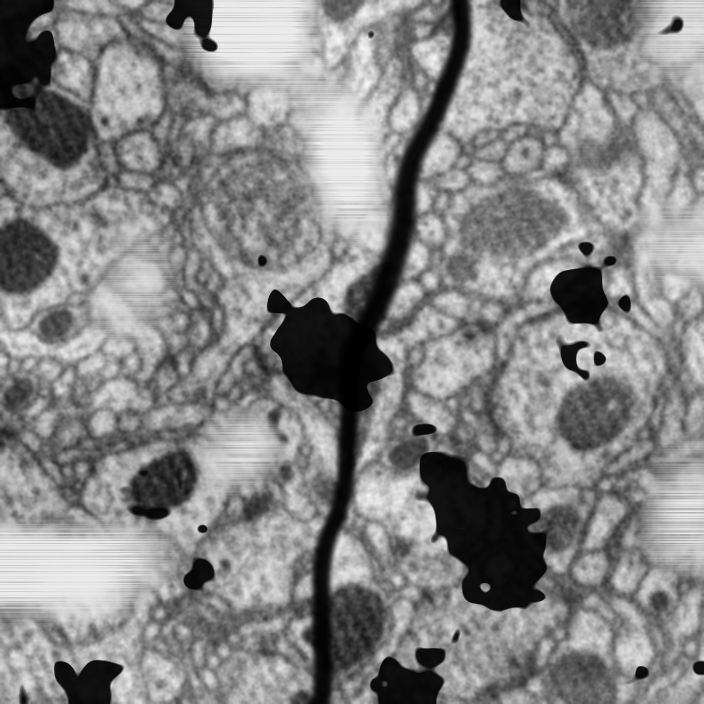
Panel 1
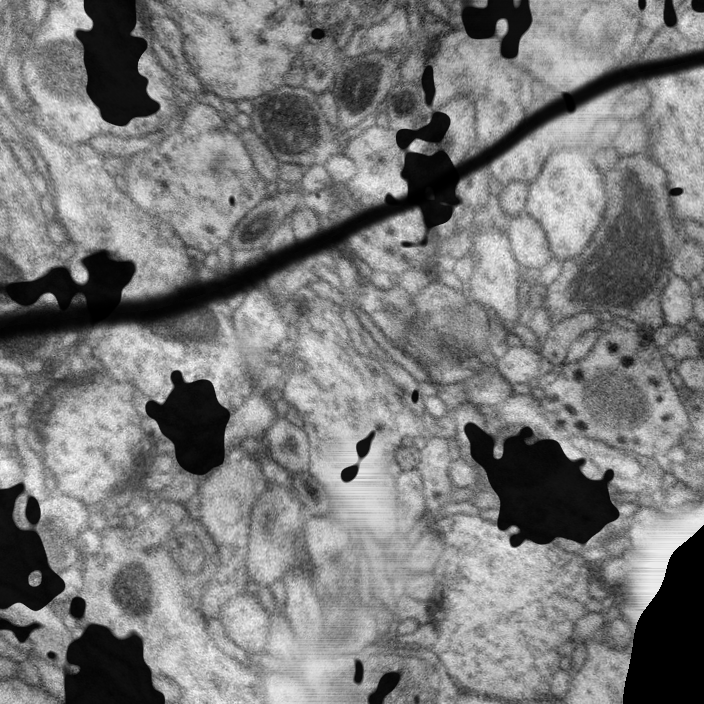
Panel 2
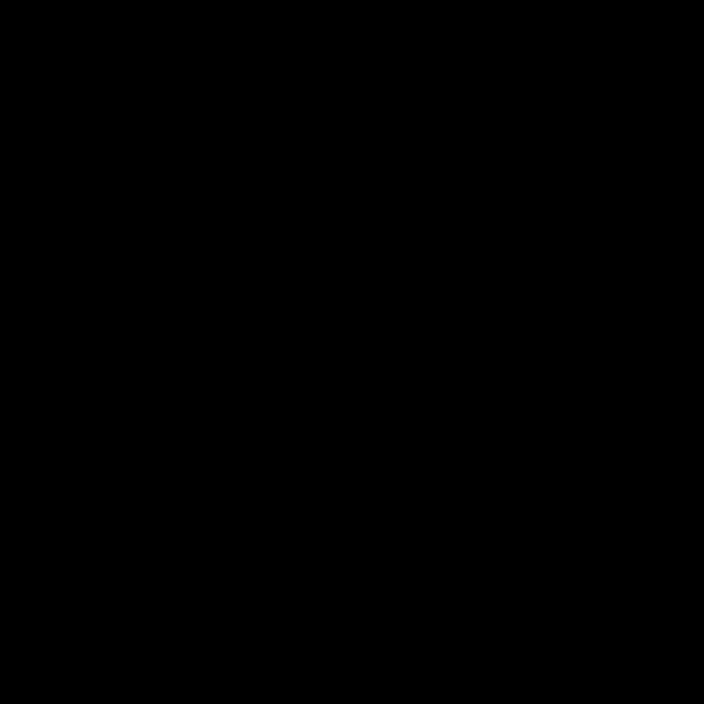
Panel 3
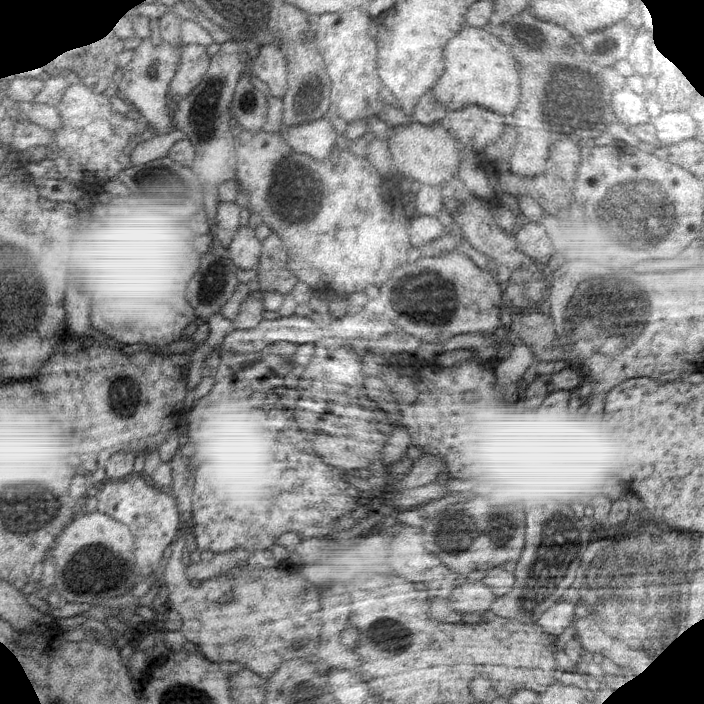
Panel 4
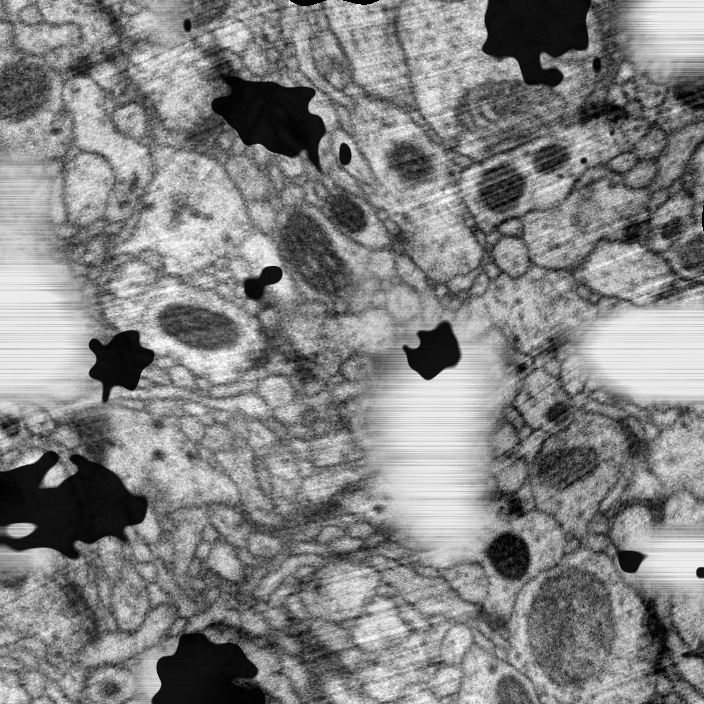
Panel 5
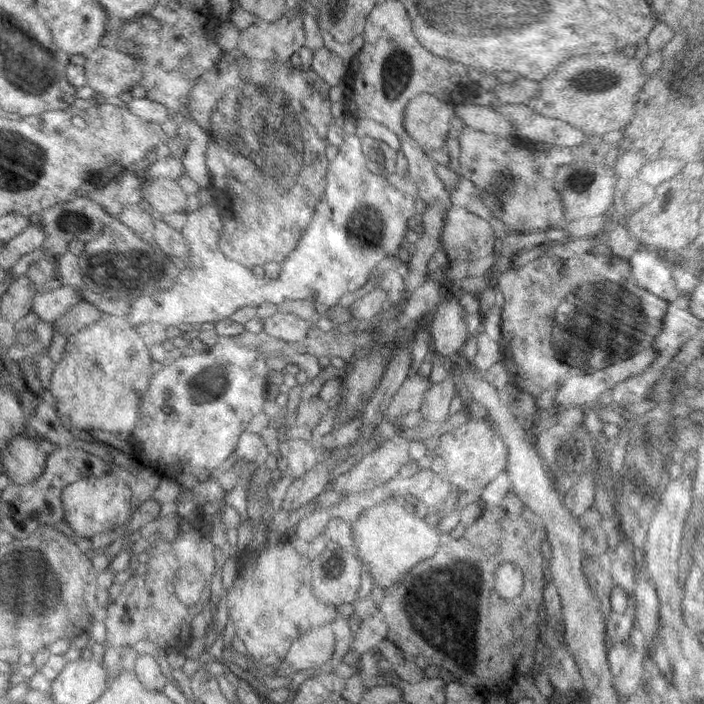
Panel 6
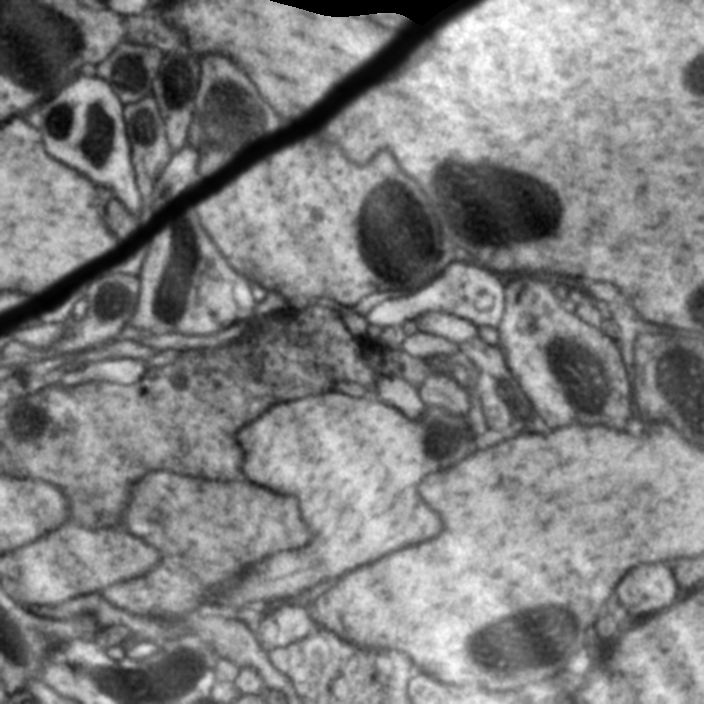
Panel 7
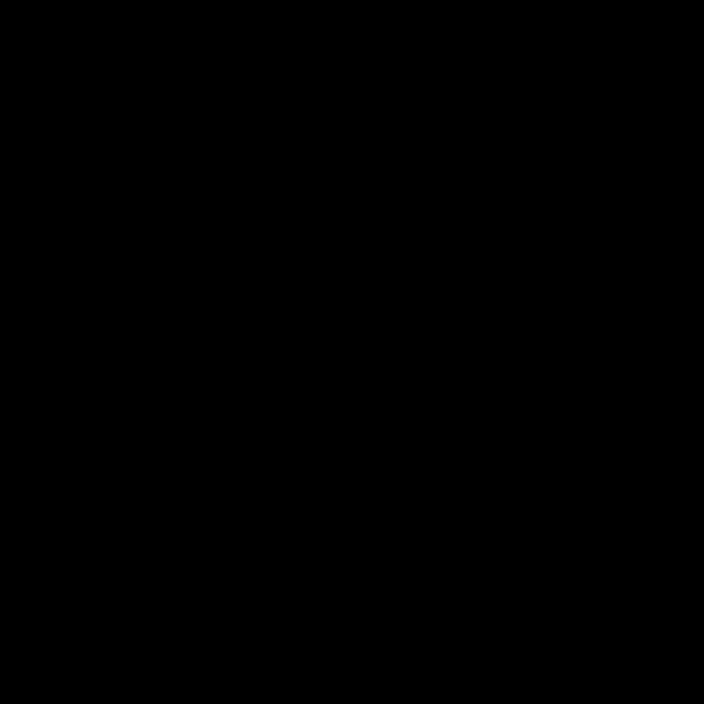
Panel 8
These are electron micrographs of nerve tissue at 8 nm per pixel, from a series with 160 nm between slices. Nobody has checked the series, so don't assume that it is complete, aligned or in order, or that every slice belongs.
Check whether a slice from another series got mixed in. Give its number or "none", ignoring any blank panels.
7

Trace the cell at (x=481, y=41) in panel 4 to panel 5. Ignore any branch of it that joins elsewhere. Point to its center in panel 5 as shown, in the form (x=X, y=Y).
(x=625, y=270)

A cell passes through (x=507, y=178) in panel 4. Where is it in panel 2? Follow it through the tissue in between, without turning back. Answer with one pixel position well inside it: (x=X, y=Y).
(x=555, y=347)

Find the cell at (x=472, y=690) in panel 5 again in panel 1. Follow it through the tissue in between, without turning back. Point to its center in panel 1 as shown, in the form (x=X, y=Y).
(x=523, y=157)

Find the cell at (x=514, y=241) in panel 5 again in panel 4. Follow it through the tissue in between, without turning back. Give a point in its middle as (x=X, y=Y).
(x=475, y=127)

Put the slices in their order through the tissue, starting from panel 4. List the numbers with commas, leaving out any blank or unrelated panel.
4, 2, 1, 6, 5

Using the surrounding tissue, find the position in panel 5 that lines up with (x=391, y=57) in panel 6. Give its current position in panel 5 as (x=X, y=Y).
(x=516, y=548)

